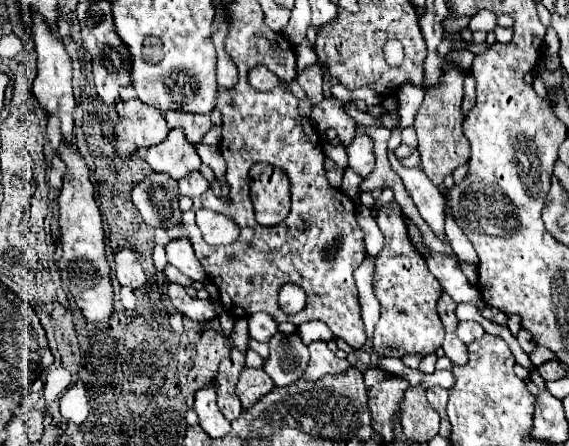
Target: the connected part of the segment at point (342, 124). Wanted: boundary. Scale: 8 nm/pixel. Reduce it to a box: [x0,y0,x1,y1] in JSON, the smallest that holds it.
[310,97,356,147]

